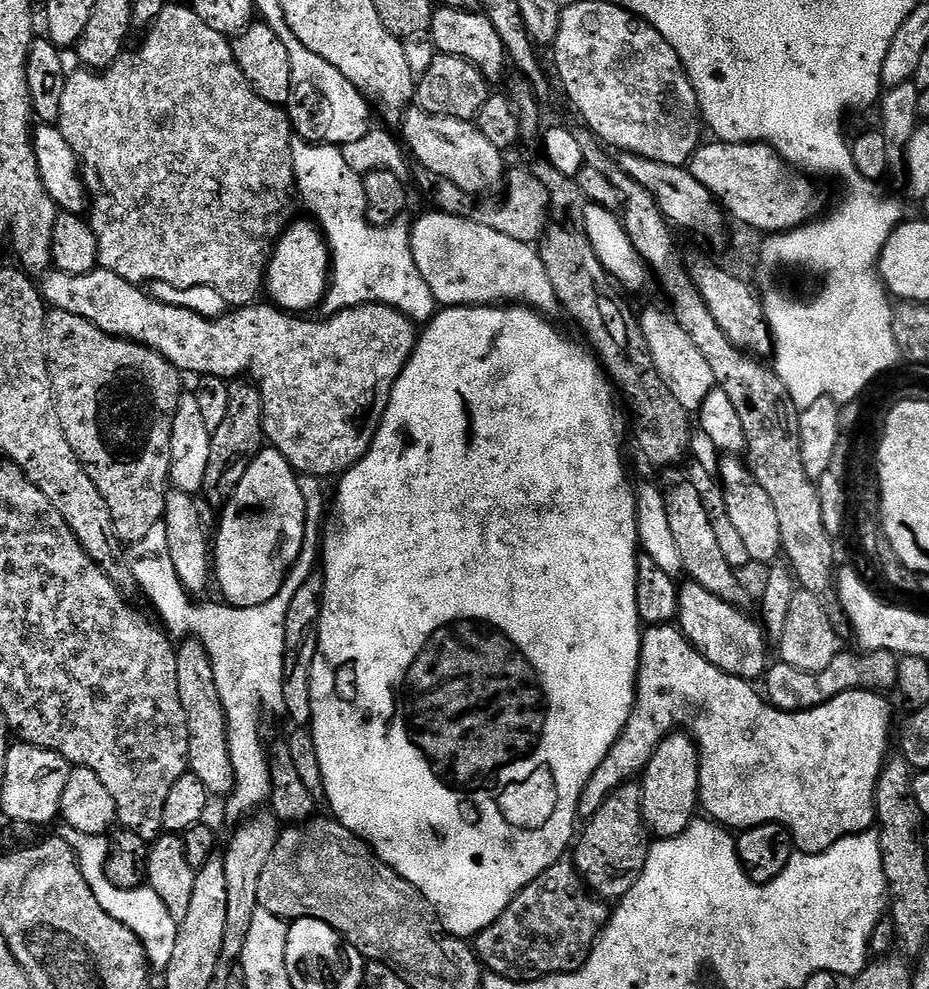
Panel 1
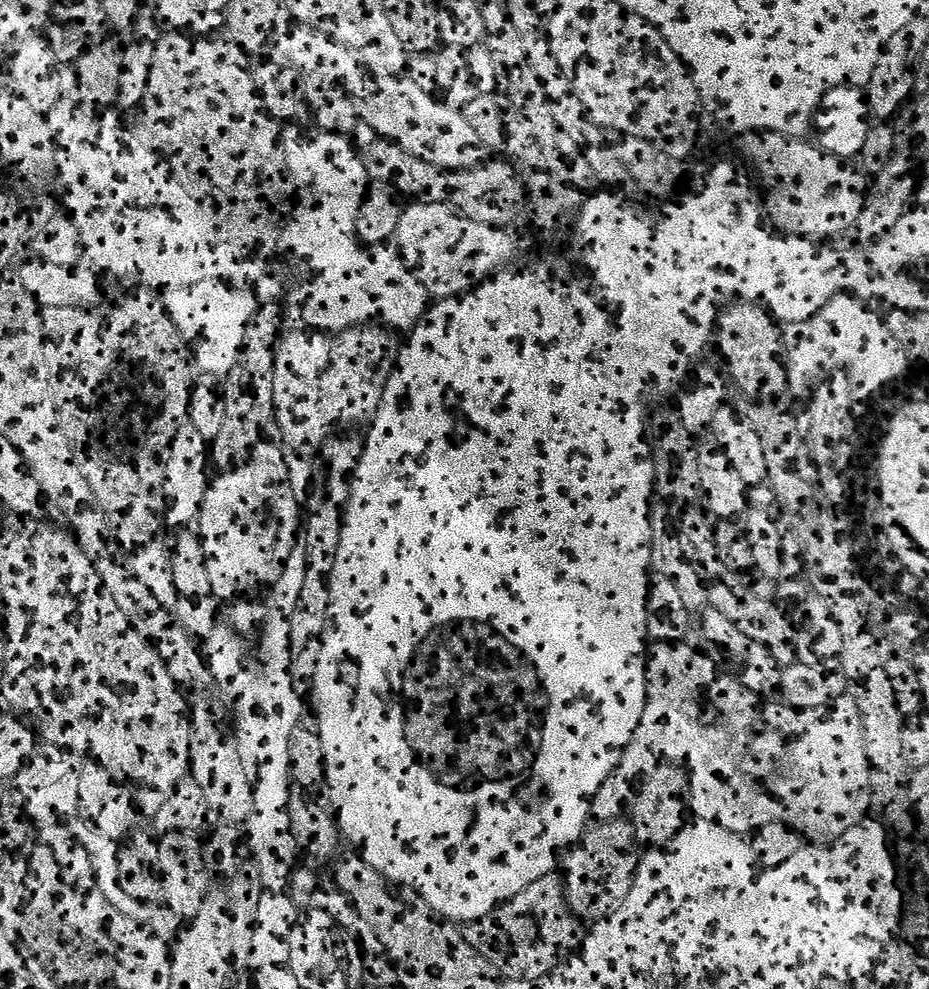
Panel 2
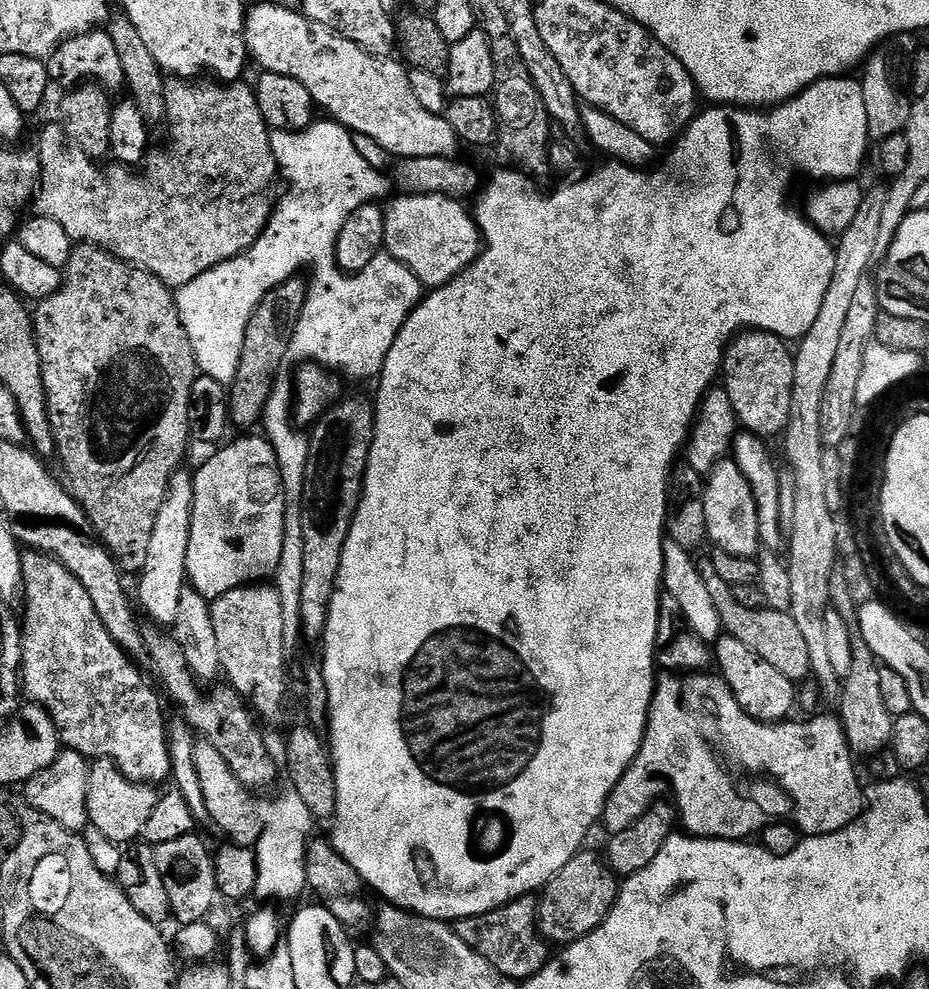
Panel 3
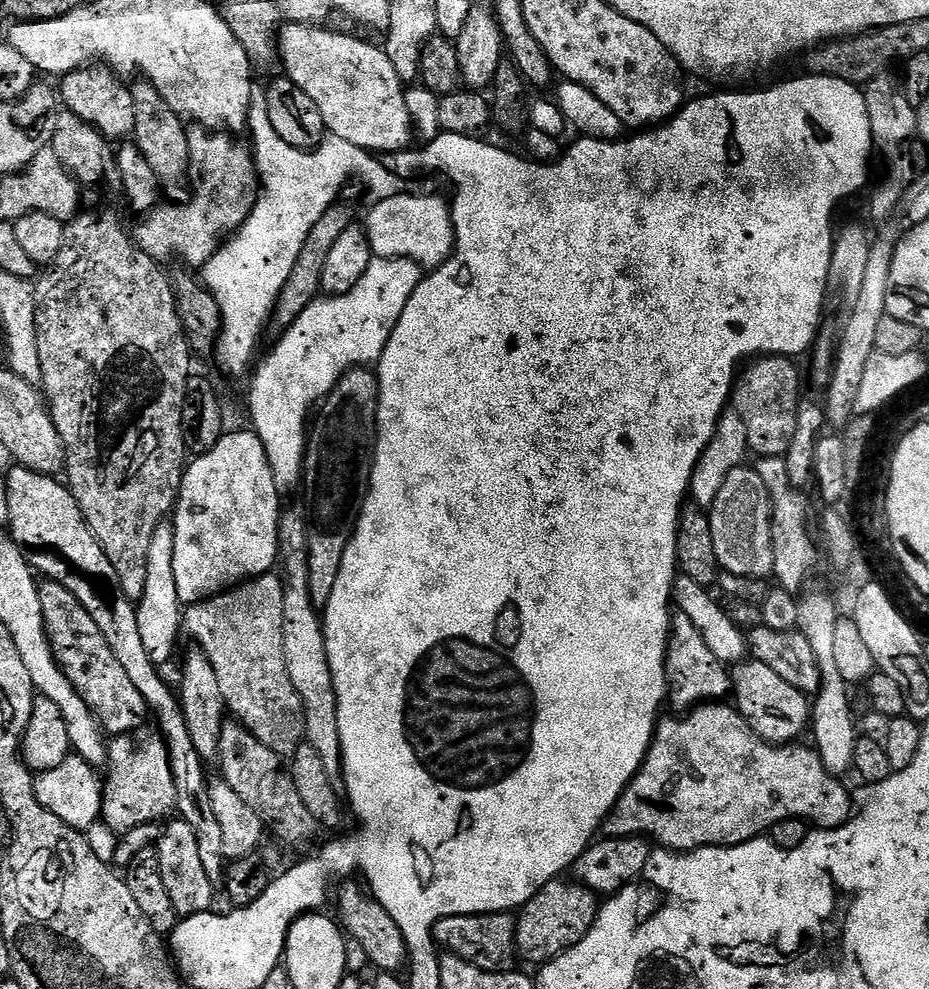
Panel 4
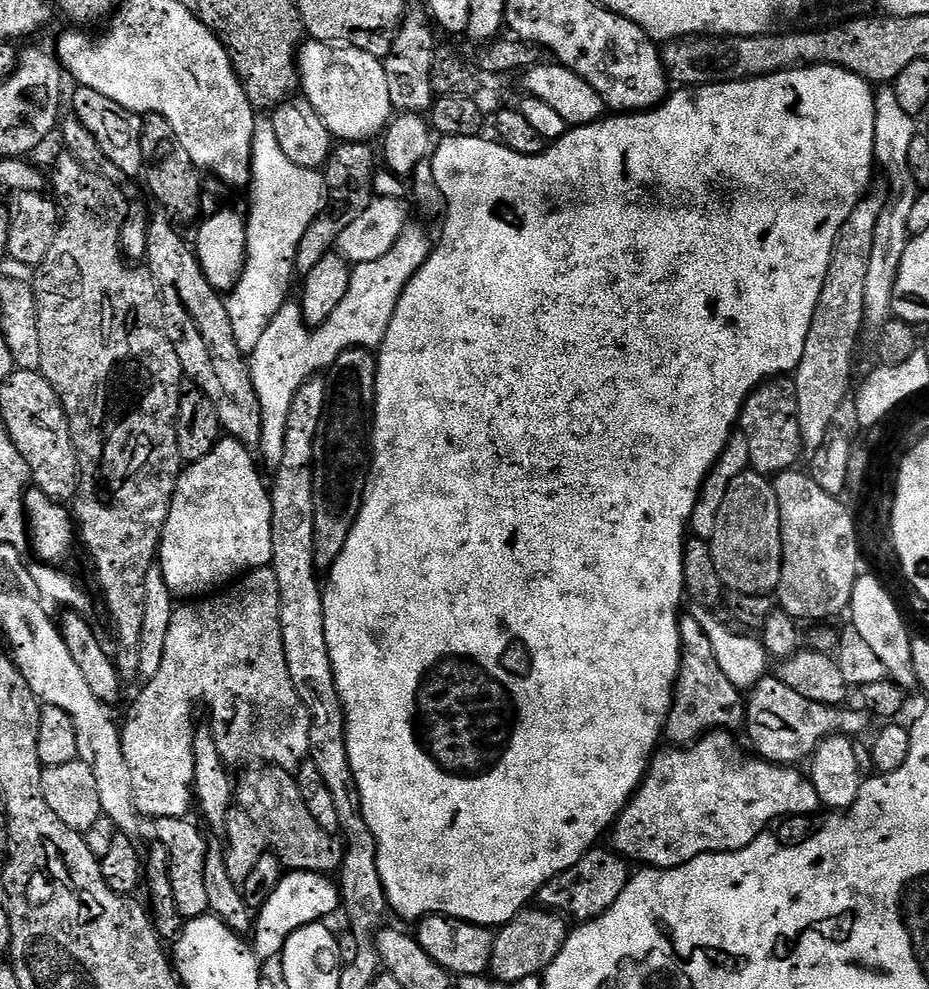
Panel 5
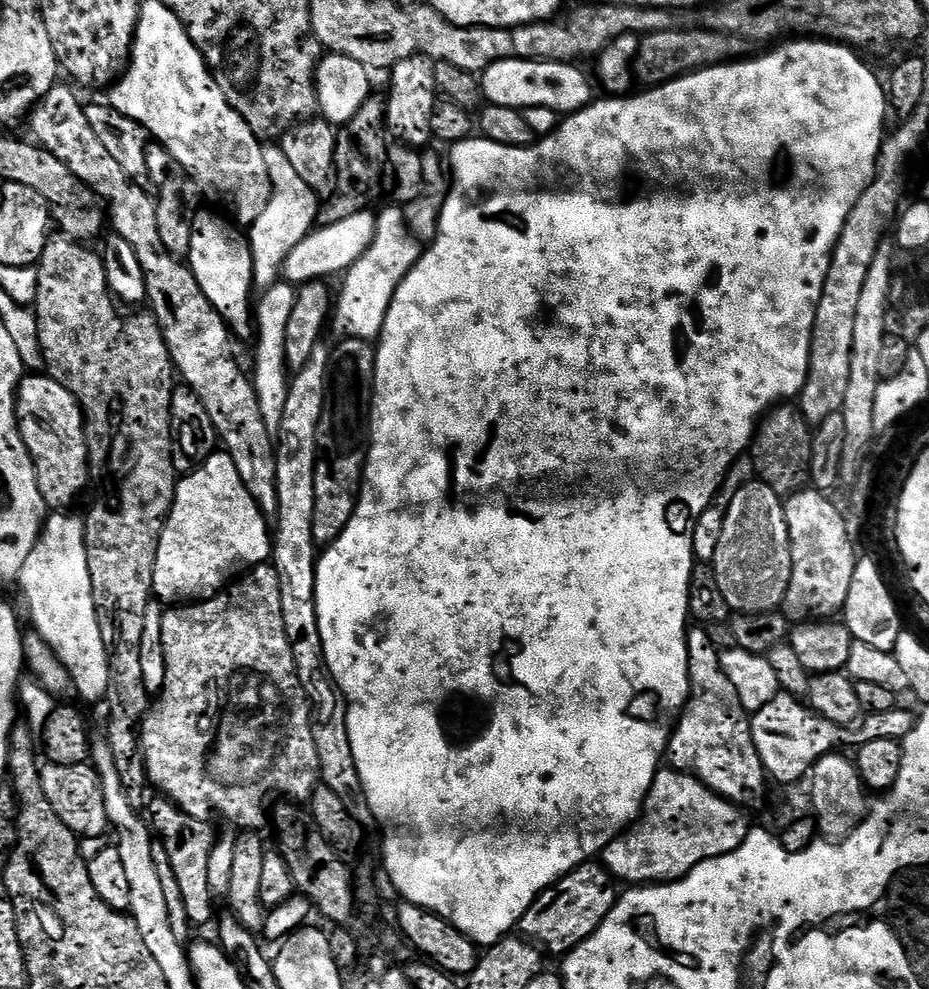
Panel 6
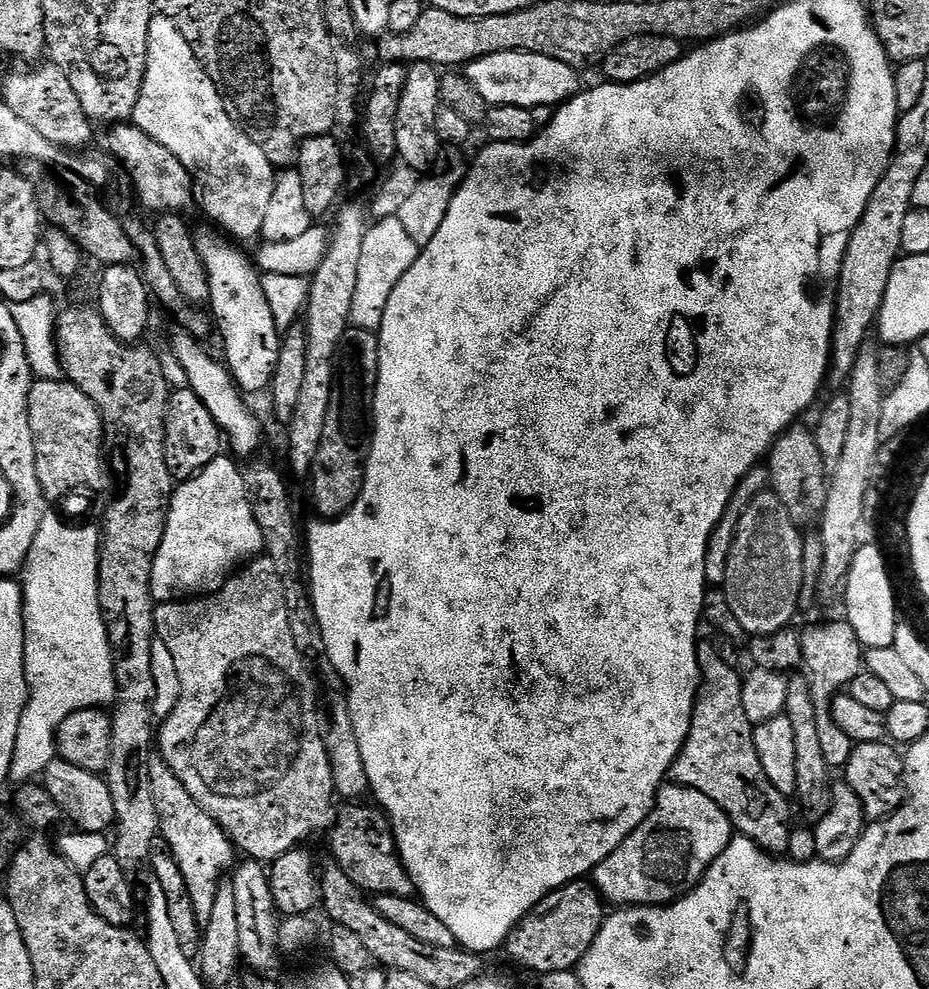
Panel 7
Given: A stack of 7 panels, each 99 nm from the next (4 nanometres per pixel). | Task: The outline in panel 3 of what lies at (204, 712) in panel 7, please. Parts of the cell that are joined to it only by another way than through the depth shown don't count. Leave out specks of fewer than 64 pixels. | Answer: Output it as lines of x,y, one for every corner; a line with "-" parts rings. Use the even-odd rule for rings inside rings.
264,582
235,588
211,601
211,606
214,634
218,634
220,667
223,675
228,675
227,683
250,701
255,715
261,721
282,719
284,703
288,700
288,664
284,661
284,611
279,590
-
112,760
91,761
86,786
88,823
91,827
97,828
111,844
128,846
139,841
157,799
158,792
153,785
134,783
122,774
122,770

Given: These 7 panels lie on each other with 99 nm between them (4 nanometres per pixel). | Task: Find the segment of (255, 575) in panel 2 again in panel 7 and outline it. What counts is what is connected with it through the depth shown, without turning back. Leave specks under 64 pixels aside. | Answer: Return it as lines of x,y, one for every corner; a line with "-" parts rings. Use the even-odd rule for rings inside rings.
227,455
216,456
214,462
206,465
191,480
183,481
172,493
172,507
168,509
166,530
156,551
150,578
152,599
156,604
211,596
237,569
264,552
262,530
258,530
258,522
254,522
254,510
250,506
241,465
236,465
237,461

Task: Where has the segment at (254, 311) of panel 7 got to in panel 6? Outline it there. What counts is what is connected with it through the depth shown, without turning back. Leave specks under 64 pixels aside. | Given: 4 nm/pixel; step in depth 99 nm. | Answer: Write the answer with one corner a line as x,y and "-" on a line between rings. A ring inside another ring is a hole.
207,208
201,209
195,216
186,260
206,298
227,320
233,335
237,339
251,334
253,337
254,312
250,302
250,294
254,292
253,254
243,231
233,221
228,222

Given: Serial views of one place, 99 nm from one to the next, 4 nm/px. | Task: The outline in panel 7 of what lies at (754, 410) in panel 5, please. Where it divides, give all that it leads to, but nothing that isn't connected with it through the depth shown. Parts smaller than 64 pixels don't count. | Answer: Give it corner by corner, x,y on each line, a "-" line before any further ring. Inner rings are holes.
800,427
787,428
772,445
772,451
766,457
768,482
771,491
775,492
776,497
782,502
782,506
786,506
792,521
798,526
815,525
826,506
830,473
822,462
822,454
818,450
815,435
809,429
807,432

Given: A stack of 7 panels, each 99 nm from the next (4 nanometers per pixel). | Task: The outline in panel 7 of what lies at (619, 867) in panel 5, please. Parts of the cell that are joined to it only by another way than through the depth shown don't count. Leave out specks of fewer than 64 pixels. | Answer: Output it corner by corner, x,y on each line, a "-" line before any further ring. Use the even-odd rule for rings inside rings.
581,878
571,884
551,892
538,906
534,906
528,915
523,916
512,929
506,941
508,956
516,964
529,968
532,972
571,972
590,950
598,930
602,930
606,919
605,901
595,884

